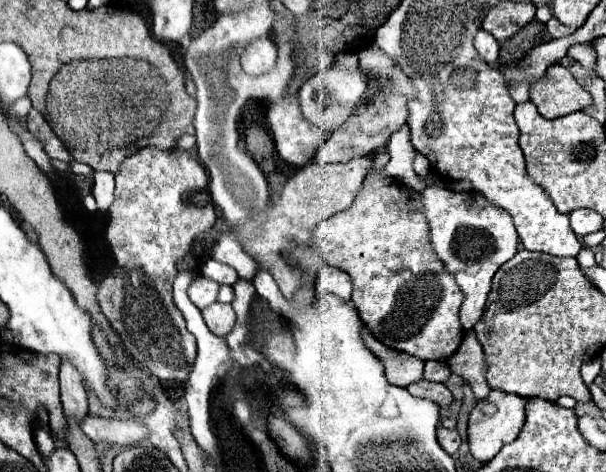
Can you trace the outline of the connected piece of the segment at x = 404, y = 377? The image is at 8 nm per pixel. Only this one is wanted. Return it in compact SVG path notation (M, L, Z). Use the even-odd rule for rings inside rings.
M362 325L362 339L366 343L366 347L384 363L386 369L386 379L392 385L398 387L408 387L410 383L416 383L422 379L424 373L424 361L418 361L416 357L410 357L402 351L390 349L386 345L382 345L366 325Z

